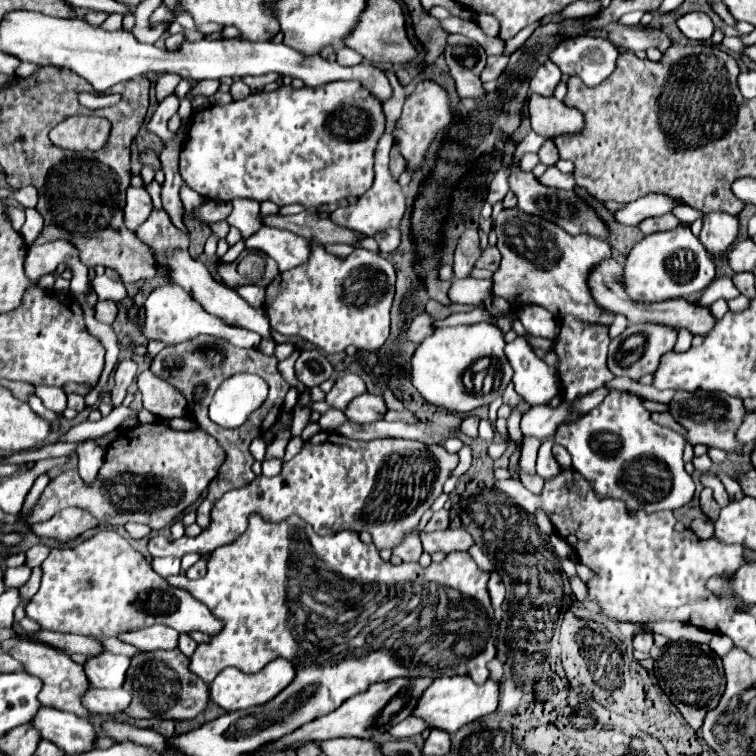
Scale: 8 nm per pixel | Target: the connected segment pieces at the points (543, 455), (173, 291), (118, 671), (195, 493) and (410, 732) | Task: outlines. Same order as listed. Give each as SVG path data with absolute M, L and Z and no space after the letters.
M548 440L546 444L540 446L538 450L538 460L536 460L536 474L540 474L542 478L550 478L550 476L556 476L560 472L560 464L554 460L552 456L552 440Z
M166 284L162 288L156 288L148 296L148 300L144 302L142 334L148 340L160 340L164 344L176 344L176 342L188 340L190 336L196 336L196 334L210 334L210 336L224 338L224 340L228 340L240 348L258 348L258 344L262 340L258 334L252 334L252 332L248 332L236 324L226 324L226 322L222 322L222 318L210 316L198 300L194 300L186 290L178 288L176 284Z
M100 652L96 656L88 656L88 660L84 662L84 672L86 672L90 686L120 688L122 680L126 680L128 664L130 662L126 656Z
M138 424L130 432L120 432L108 446L104 464L92 484L86 484L76 470L52 478L32 512L22 518L22 526L30 528L36 522L50 520L58 510L76 506L88 510L100 522L118 526L140 522L158 532L200 498L224 460L226 452L204 430L178 432L164 424Z
M408 716L406 720L402 720L400 724L396 724L394 728L390 728L388 732L394 736L394 738L412 738L416 734L422 734L426 728L430 728L426 724L424 718L418 718L418 716Z

